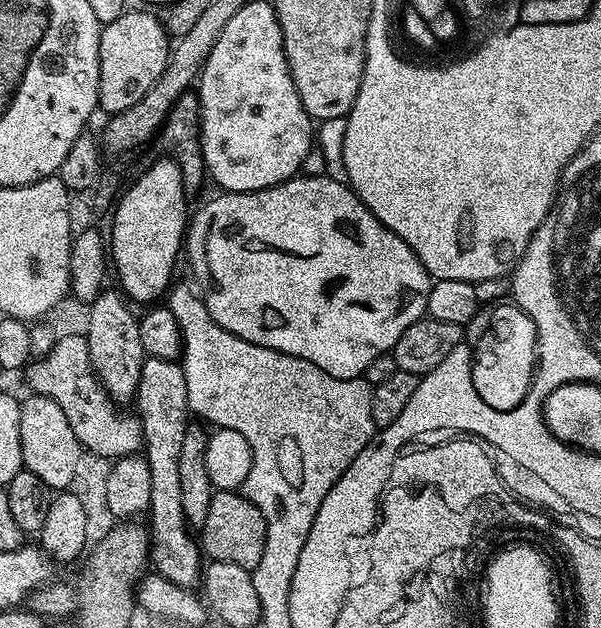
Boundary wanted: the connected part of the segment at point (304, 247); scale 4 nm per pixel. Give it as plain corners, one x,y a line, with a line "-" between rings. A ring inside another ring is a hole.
324,173
305,174
298,174
279,185
258,191
217,193
210,203
203,204
194,215
192,212
188,220
187,255
189,251
189,263
193,266
198,281
205,286
203,298
207,309
221,327
227,328
255,345
263,345
267,349
275,349
311,361
311,365
319,365
319,369
323,369
323,373
331,373
331,377
355,379
365,372
367,365
371,365
375,357
390,354
407,328
426,314
425,306
429,296
431,276
419,261
419,257
409,248
407,241
391,233
387,225
380,223
371,213
371,209
363,205
363,201
353,192
348,182
340,183

